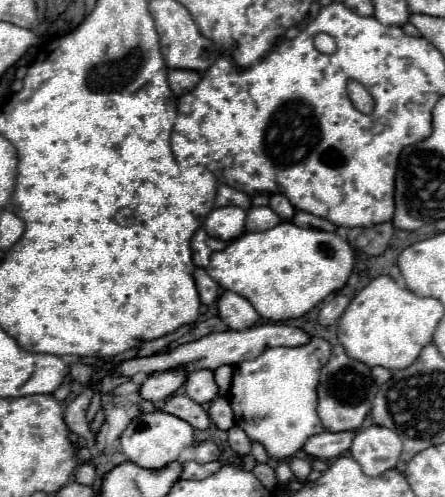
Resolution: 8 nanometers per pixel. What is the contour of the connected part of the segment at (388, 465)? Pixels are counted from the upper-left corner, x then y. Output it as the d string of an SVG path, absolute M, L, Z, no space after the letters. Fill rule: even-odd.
M373 424L355 434L349 454L367 476L381 476L395 468L401 454L401 438L393 430Z

